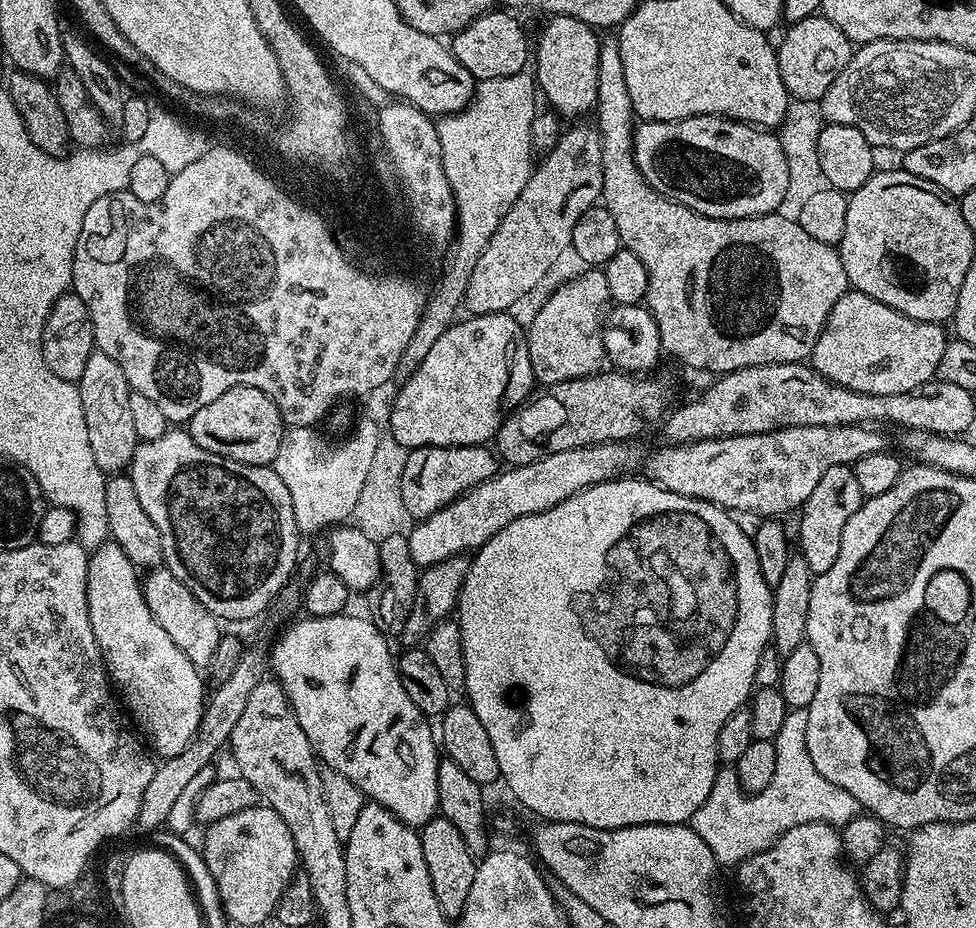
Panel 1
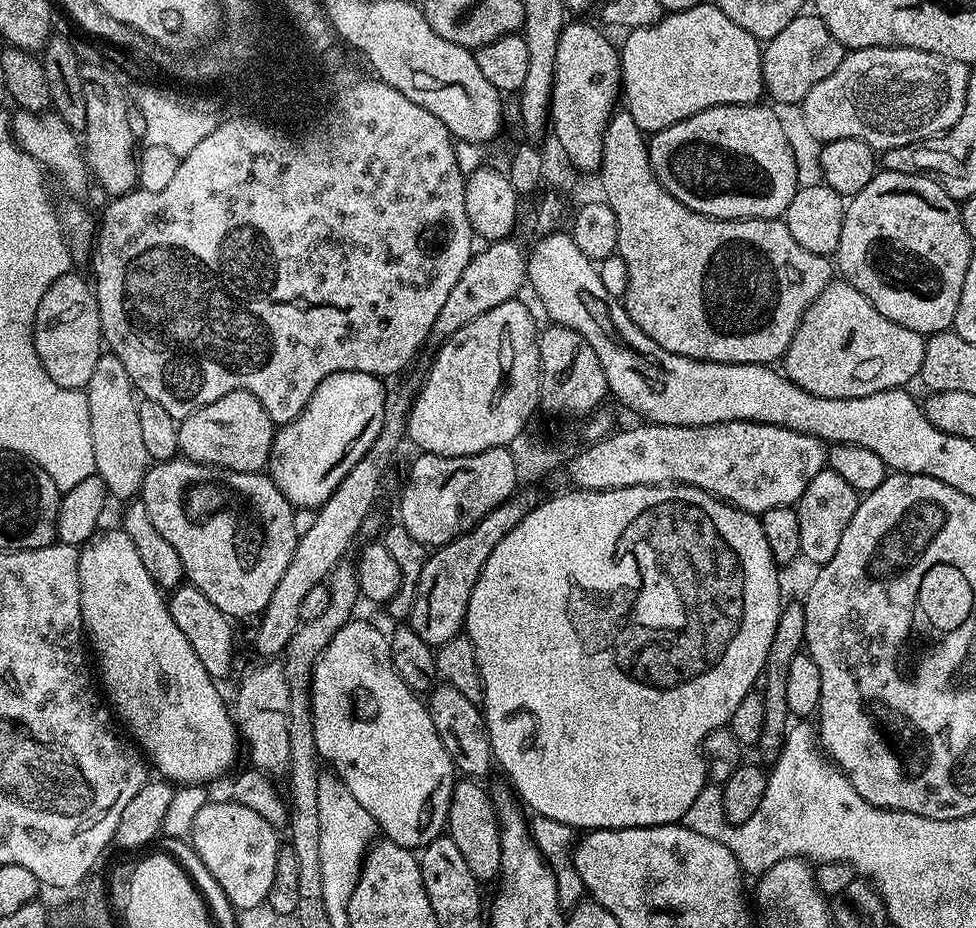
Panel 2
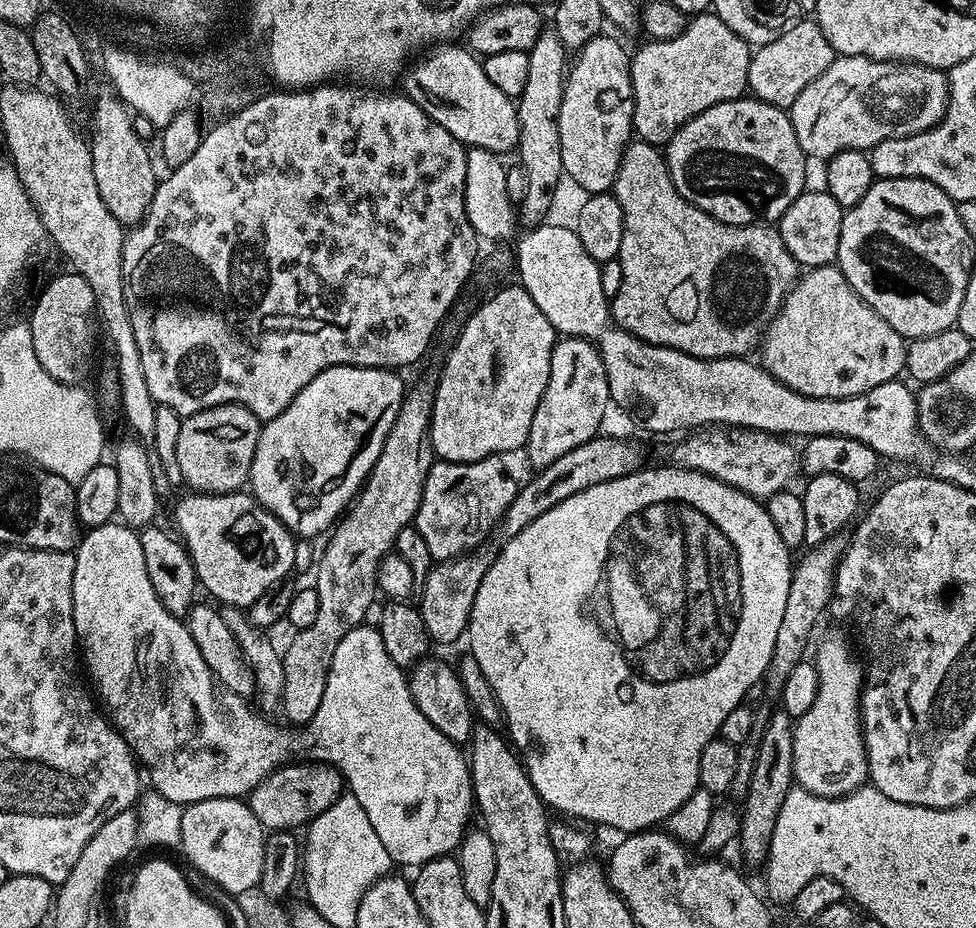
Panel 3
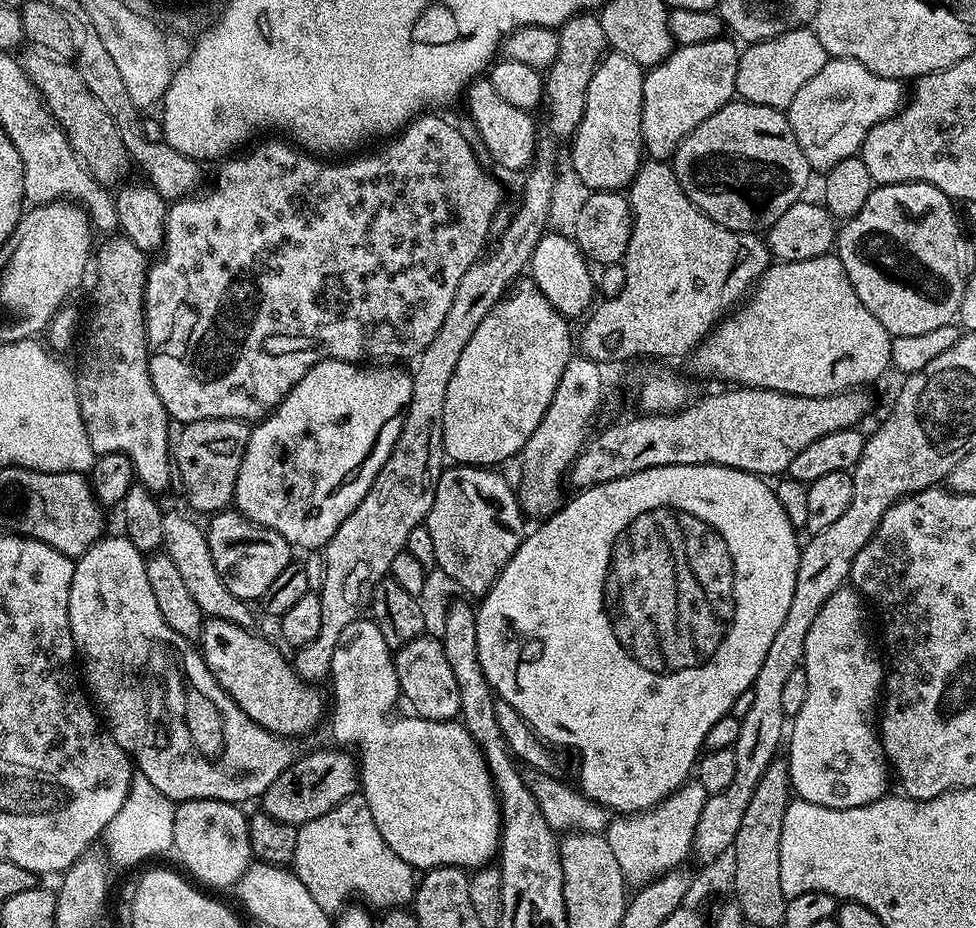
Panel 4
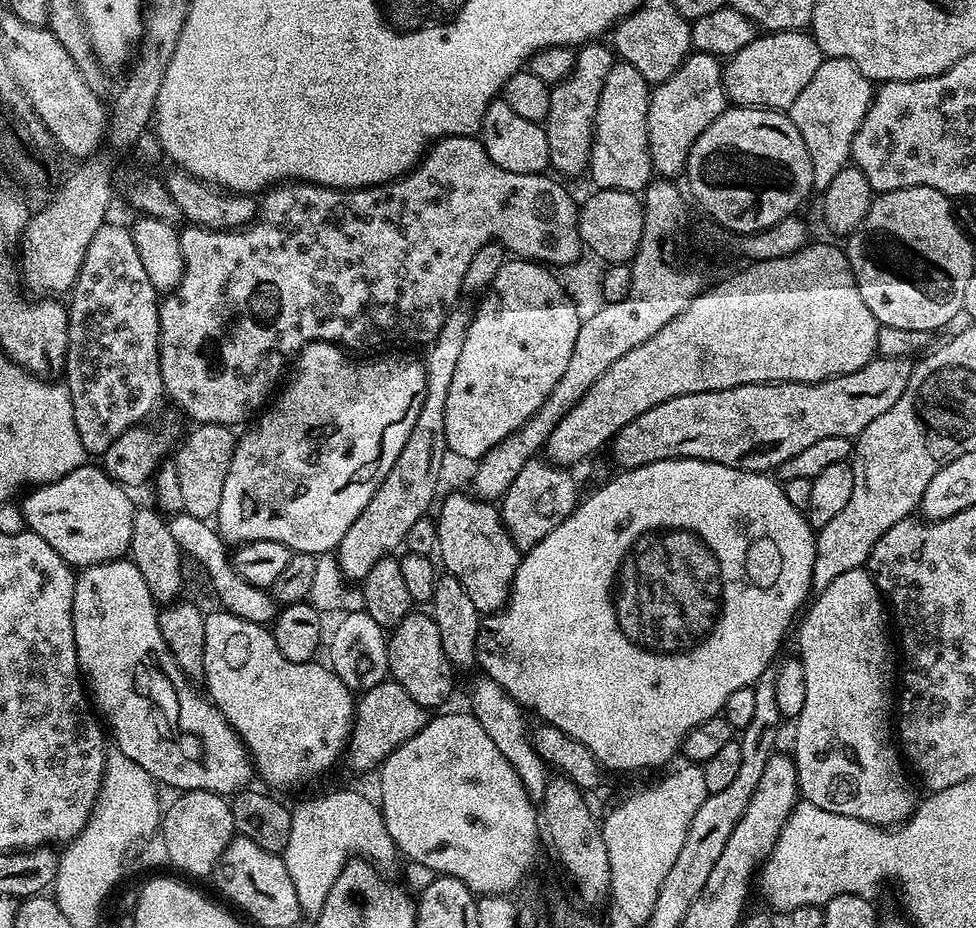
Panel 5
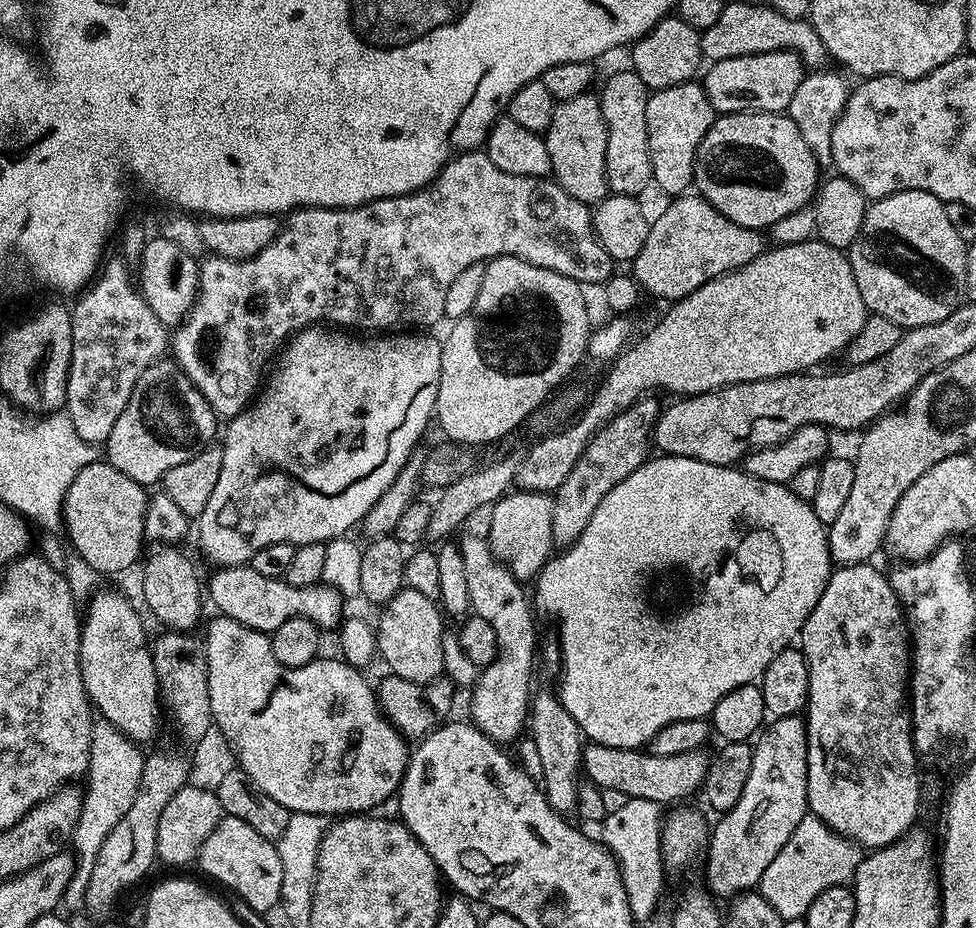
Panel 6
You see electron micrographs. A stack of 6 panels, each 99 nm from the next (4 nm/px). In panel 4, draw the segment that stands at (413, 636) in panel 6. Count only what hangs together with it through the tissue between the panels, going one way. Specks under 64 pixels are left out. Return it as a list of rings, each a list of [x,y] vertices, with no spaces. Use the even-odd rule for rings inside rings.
[[[431,634],[414,638],[406,646],[395,649],[396,673],[401,697],[406,701],[415,715],[423,720],[455,721],[460,714],[458,682],[450,671],[450,662],[446,662],[446,650],[443,639],[436,640]]]

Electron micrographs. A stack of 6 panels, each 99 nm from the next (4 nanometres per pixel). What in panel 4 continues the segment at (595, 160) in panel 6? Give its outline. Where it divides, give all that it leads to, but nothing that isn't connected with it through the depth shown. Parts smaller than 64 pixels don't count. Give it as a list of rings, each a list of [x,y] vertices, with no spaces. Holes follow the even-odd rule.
[[[582,12],[572,16],[558,29],[558,58],[544,76],[544,94],[548,108],[548,126],[556,138],[570,138],[576,133],[578,122],[586,110],[586,90],[590,90],[590,80],[594,78],[596,64],[609,51],[606,34],[602,30],[599,15]]]

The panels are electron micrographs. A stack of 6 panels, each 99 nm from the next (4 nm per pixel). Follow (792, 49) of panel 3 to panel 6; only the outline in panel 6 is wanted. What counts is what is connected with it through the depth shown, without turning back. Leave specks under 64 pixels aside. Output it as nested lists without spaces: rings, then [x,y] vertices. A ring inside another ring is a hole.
[[[763,52],[711,61],[702,83],[717,114],[729,112],[787,113],[794,90],[804,81],[806,65],[796,52]]]

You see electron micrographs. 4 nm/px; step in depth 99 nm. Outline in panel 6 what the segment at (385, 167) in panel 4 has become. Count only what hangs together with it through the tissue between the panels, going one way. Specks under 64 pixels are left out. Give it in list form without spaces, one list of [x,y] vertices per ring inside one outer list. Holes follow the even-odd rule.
[[[472,150],[461,151],[464,152],[461,156],[454,157],[441,172],[439,169],[425,183],[429,183],[425,188],[423,186],[417,187],[405,196],[382,198],[357,208],[297,208],[283,217],[280,233],[276,235],[274,242],[270,242],[264,250],[254,254],[254,258],[231,260],[230,258],[208,254],[199,261],[200,286],[196,300],[183,323],[171,333],[170,352],[176,363],[180,365],[181,370],[190,378],[192,385],[202,394],[202,398],[206,398],[206,402],[215,410],[217,417],[231,418],[248,407],[250,401],[257,395],[262,384],[262,377],[265,375],[270,361],[277,355],[278,349],[285,341],[304,328],[327,322],[329,325],[339,326],[344,330],[356,330],[352,328],[392,330],[395,329],[392,328],[395,324],[436,324],[439,320],[443,321],[445,319],[443,307],[447,290],[450,289],[454,278],[462,270],[465,270],[468,266],[474,266],[475,263],[484,264],[495,256],[513,256],[514,258],[522,258],[534,266],[554,270],[558,274],[576,281],[579,285],[603,284],[609,276],[613,275],[614,262],[610,258],[610,254],[606,254],[602,242],[598,242],[596,231],[592,225],[592,213],[589,205],[578,202],[578,198],[570,198],[570,194],[566,194],[566,190],[562,190],[559,184],[551,179],[543,176],[506,174],[506,170],[498,170],[498,166],[494,166],[494,162],[490,162],[487,151],[468,151]]]

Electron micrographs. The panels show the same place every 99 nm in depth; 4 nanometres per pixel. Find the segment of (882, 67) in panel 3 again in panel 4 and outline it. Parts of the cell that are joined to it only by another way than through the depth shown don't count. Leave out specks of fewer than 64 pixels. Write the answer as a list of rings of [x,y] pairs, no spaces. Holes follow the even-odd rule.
[[[839,58],[829,59],[826,66],[822,66],[822,70],[818,70],[818,74],[814,74],[814,78],[810,78],[810,82],[806,82],[806,86],[802,86],[802,90],[798,90],[798,94],[794,94],[794,102],[790,102],[790,106],[786,110],[786,115],[790,126],[794,130],[794,138],[798,138],[798,146],[802,146],[802,154],[806,154],[806,162],[817,173],[827,174],[831,168],[838,166],[838,162],[842,162],[846,158],[857,155],[860,148],[864,144],[864,139],[874,126],[878,126],[884,120],[888,120],[891,116],[897,115],[900,109],[906,103],[906,88],[905,85],[898,80],[891,80],[890,78],[882,78],[878,74],[874,74],[870,70],[866,70],[866,66],[862,66],[862,62],[857,60],[841,60]]]

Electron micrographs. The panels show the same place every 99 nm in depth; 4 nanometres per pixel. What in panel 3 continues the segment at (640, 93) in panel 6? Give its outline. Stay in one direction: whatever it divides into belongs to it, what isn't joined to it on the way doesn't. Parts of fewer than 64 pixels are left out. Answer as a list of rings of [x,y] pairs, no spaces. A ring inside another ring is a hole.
[[[601,34],[580,47],[564,78],[562,110],[558,110],[558,138],[562,141],[564,176],[572,179],[584,194],[606,192],[616,180],[622,154],[634,139],[634,86],[632,57],[614,37]]]

